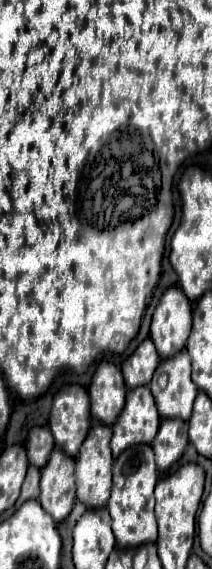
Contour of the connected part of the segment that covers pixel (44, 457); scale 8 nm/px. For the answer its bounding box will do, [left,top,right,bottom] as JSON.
[26,426,54,468]

